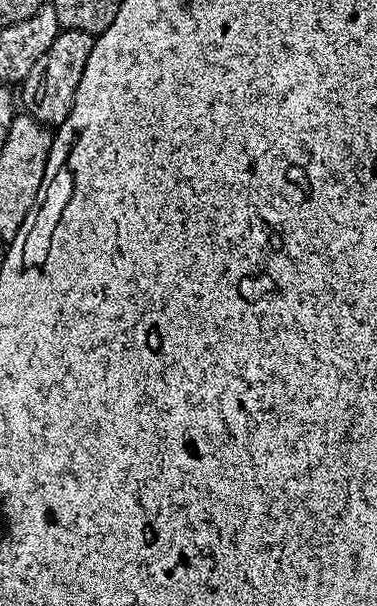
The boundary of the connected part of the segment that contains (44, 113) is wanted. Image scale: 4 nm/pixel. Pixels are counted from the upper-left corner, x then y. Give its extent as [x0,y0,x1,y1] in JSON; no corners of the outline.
[20,29,95,128]

